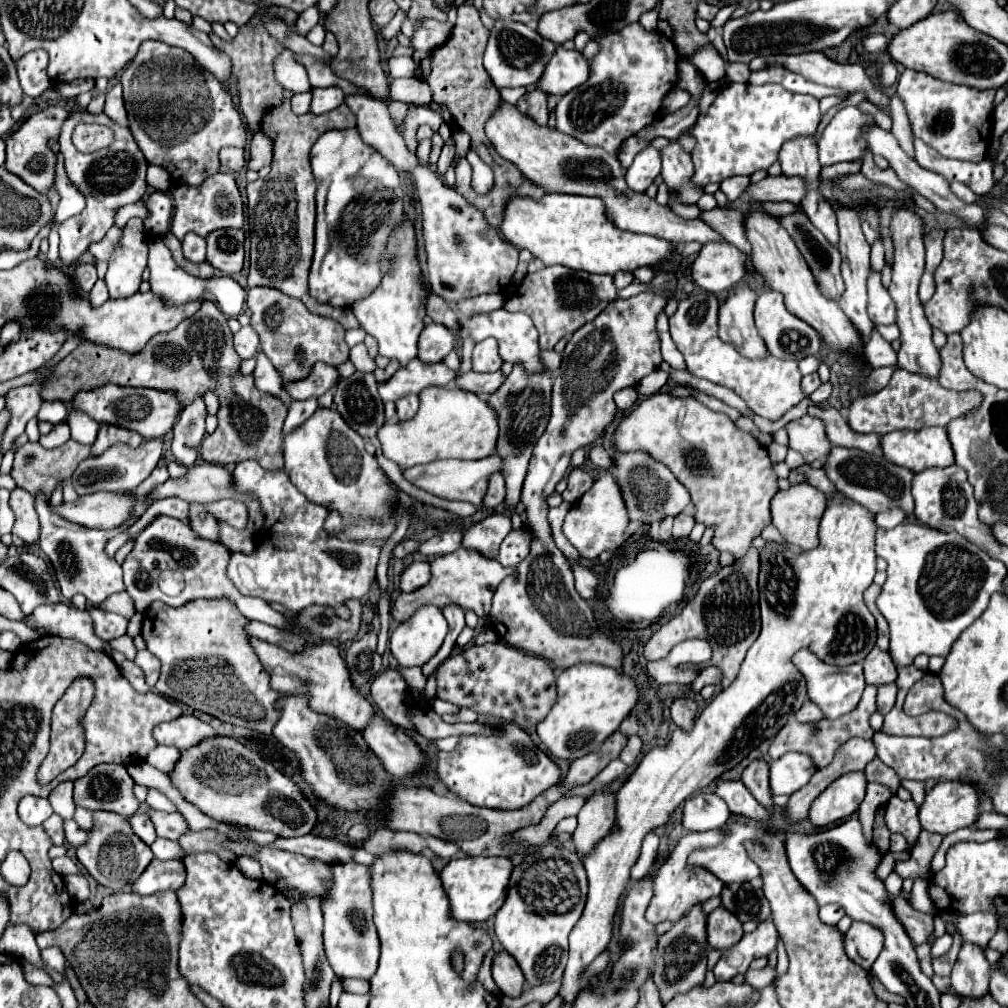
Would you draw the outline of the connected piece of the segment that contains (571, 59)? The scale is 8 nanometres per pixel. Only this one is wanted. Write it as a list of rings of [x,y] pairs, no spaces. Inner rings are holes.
[[[559,47],[553,59],[547,63],[539,89],[551,95],[565,95],[571,89],[583,85],[589,77],[589,61],[579,51],[565,51]]]

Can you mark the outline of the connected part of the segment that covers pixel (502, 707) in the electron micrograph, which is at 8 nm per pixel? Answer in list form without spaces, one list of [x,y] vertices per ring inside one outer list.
[[[505,643],[473,645],[455,653],[435,671],[439,699],[459,707],[471,707],[493,723],[515,723],[521,729],[537,725],[555,703],[555,675],[551,665],[535,655],[517,651]]]

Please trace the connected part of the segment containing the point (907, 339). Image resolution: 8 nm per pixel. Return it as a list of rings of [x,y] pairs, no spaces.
[[[899,211],[891,221],[891,237],[895,245],[893,259],[893,281],[889,285],[889,295],[897,305],[897,327],[901,331],[901,349],[899,349],[899,367],[915,373],[923,373],[929,377],[937,377],[939,373],[939,353],[931,341],[931,325],[923,313],[921,301],[917,297],[919,279],[925,269],[925,247],[923,247],[923,227],[921,219],[911,211]]]

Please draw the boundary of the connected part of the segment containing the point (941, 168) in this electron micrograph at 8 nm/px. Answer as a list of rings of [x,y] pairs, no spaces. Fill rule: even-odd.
[[[915,139],[915,159],[921,167],[945,177],[949,183],[959,181],[965,183],[973,193],[985,195],[993,189],[993,165],[991,161],[971,163],[959,159],[945,159],[935,153],[935,149],[927,147],[923,141]]]

